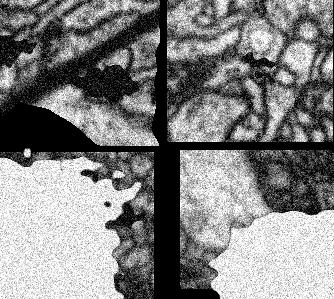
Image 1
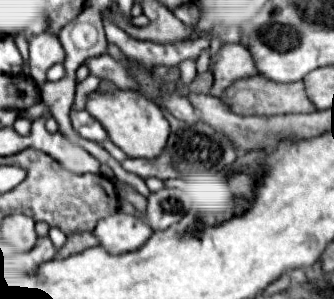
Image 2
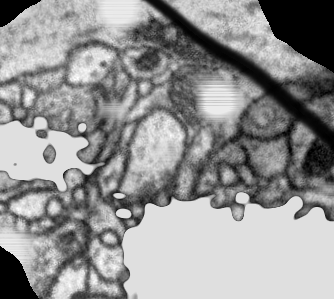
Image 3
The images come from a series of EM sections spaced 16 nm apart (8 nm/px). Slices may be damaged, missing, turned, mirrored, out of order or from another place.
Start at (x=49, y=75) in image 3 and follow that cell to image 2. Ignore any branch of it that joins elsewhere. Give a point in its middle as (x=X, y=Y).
(x=81, y=241)

